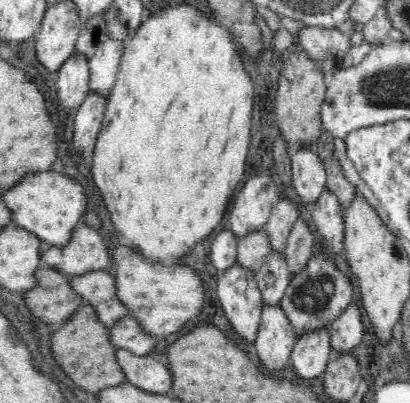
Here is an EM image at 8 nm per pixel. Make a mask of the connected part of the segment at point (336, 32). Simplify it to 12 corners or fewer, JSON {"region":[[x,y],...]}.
{"region":[[306,25],[295,40],[308,59],[341,61],[347,27]]}

